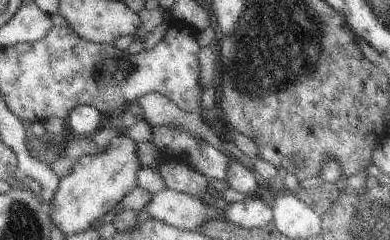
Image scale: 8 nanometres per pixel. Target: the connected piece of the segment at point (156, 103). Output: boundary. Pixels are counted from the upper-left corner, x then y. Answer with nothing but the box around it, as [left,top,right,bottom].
[138,92,234,161]

